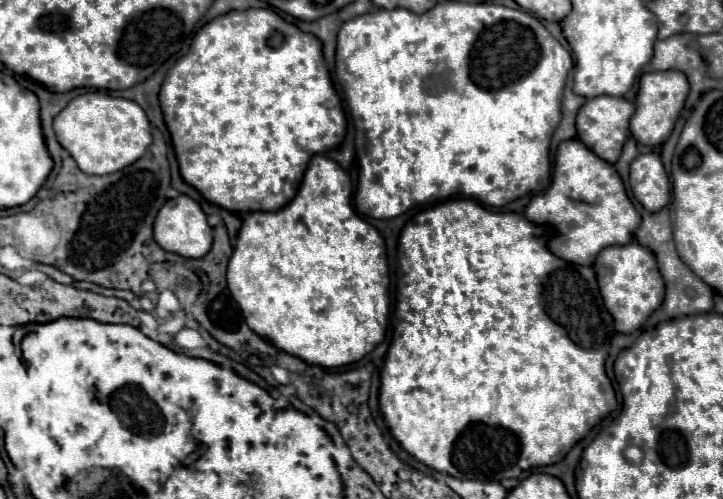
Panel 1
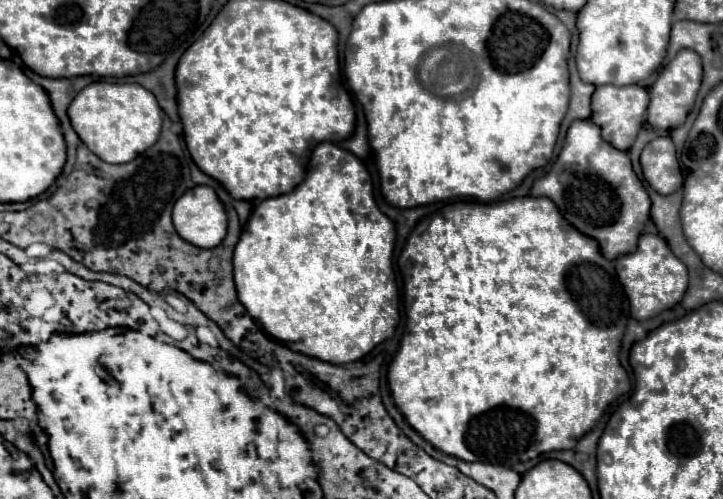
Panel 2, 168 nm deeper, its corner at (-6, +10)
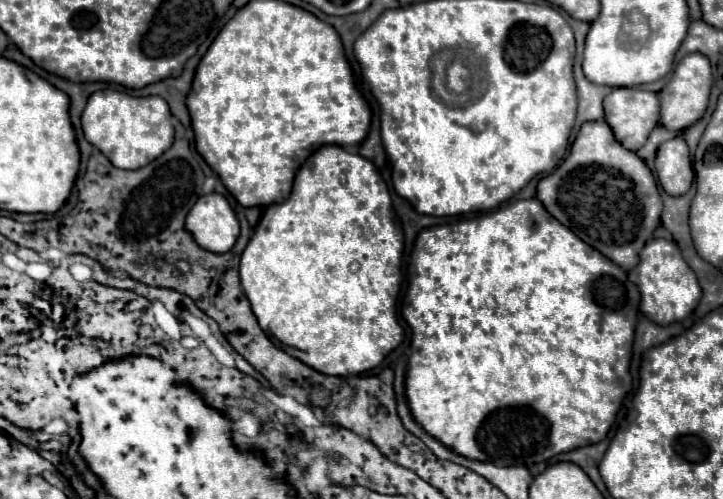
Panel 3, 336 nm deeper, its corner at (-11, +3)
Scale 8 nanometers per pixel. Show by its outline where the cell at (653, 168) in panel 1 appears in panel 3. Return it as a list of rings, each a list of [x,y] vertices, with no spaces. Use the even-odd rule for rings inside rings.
[[[673,137],[661,143],[655,159],[655,171],[661,187],[669,195],[685,195],[695,179],[689,157],[689,147],[683,137]]]

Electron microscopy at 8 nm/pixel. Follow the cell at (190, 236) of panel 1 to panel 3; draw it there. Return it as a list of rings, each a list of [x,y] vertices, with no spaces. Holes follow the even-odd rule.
[[[211,193],[211,195],[201,195],[199,201],[193,205],[193,209],[189,211],[187,231],[193,233],[195,241],[199,245],[203,245],[203,249],[213,251],[213,253],[227,253],[239,237],[239,221],[237,221],[231,205],[227,203],[227,199],[219,193]]]

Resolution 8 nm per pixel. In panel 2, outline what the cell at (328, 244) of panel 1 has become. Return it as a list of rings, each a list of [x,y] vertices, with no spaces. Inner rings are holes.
[[[322,142],[314,148],[312,152],[312,162],[308,168],[308,174],[304,177],[304,182],[294,188],[288,194],[282,196],[274,196],[274,198],[266,198],[262,202],[258,202],[252,210],[252,216],[240,236],[240,242],[234,248],[234,283],[238,290],[238,300],[244,304],[244,308],[248,310],[248,314],[276,340],[280,342],[292,342],[286,344],[288,348],[308,354],[312,358],[330,362],[330,364],[348,364],[354,360],[360,360],[362,356],[366,356],[376,344],[388,340],[394,336],[396,324],[400,320],[398,314],[398,288],[396,288],[396,280],[394,280],[394,270],[392,270],[392,250],[394,250],[394,240],[396,240],[396,232],[394,232],[394,224],[390,218],[386,218],[376,202],[374,202],[374,194],[372,194],[372,180],[370,174],[366,172],[364,164],[350,152],[338,148],[332,142]]]

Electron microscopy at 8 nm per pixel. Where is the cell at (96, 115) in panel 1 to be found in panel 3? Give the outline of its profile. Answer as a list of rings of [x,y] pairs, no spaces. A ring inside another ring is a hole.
[[[115,89],[95,91],[81,115],[81,125],[85,139],[119,169],[141,169],[165,153],[175,139],[169,105],[163,97],[157,95],[131,97]]]

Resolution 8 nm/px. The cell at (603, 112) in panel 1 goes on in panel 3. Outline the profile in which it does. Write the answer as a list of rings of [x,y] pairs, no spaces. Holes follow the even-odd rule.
[[[619,87],[605,97],[605,121],[611,125],[619,143],[631,151],[637,151],[645,145],[649,133],[659,123],[659,97],[653,91],[635,89],[635,87]]]

